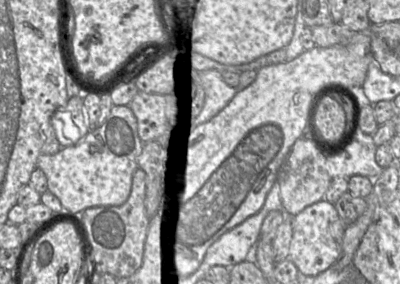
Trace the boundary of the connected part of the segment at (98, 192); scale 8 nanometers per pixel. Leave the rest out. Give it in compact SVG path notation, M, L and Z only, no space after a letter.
M114 105L104 123L90 129L79 142L54 154L41 154L37 168L44 172L48 191L60 200L66 212L78 213L96 206L120 206L130 196L143 146L133 111L127 105Z

